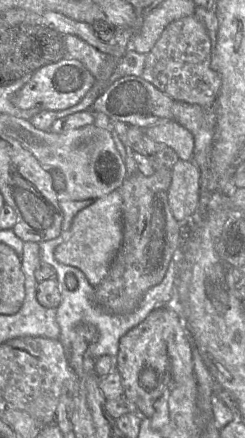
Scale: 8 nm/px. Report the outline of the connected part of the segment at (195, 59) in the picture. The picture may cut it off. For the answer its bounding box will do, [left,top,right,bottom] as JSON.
[141,16,222,108]

